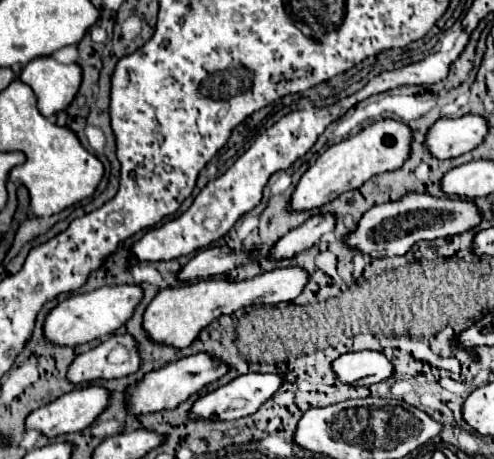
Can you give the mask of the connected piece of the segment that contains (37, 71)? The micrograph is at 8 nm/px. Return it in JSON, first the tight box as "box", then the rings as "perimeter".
{"box":[19,57,81,117],"perimeter":[[[37,57],[23,67],[19,79],[33,89],[41,115],[53,117],[73,101],[81,83],[81,67],[61,65],[53,57]]]}

